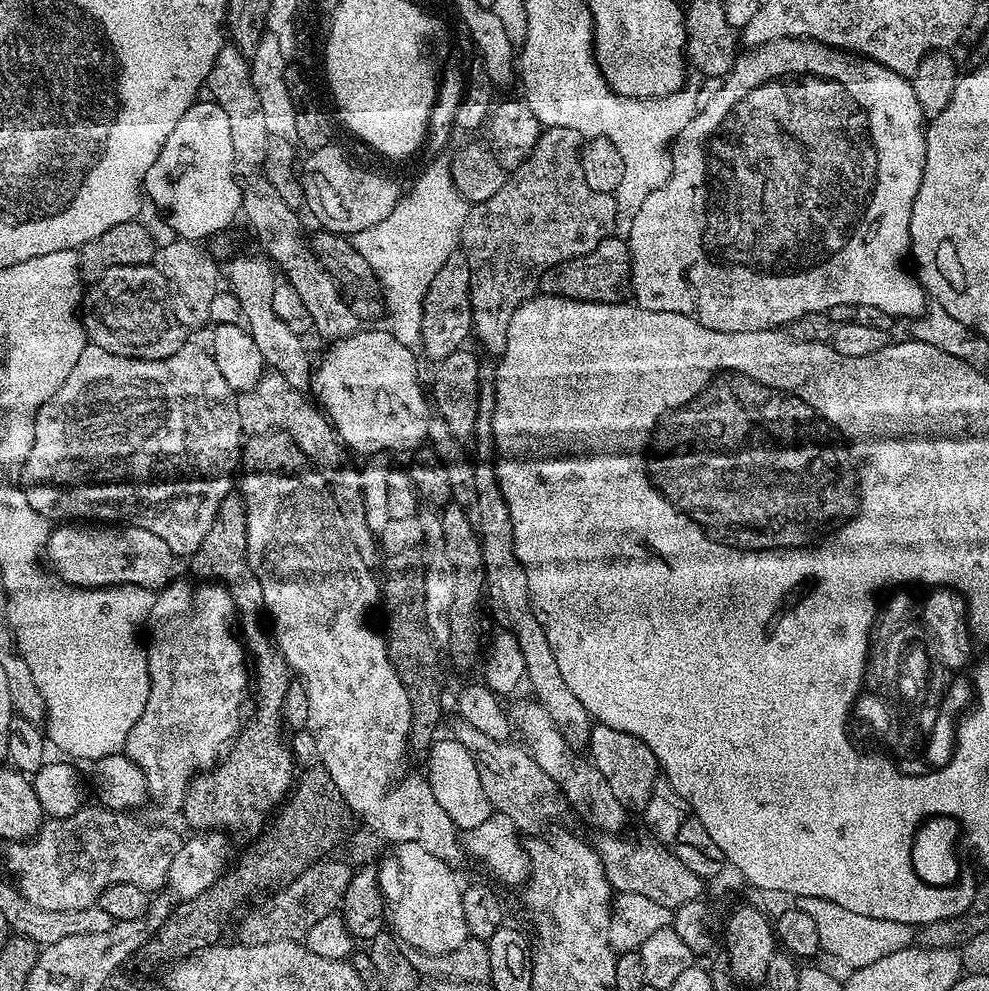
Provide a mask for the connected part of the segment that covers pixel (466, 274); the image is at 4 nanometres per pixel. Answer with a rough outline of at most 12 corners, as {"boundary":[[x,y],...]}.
{"boundary":[[442,262],[422,314],[422,352],[445,360],[472,335],[470,262]]}

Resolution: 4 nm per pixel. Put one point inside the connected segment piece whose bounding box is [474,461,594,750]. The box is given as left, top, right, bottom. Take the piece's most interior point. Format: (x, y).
(508, 596)

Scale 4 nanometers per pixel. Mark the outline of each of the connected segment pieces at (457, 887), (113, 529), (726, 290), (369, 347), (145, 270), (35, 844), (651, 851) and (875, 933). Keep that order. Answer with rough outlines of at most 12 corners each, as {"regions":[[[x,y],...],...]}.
{"regions":[[[397,844],[395,935],[433,958],[470,937],[449,861]],[[64,522],[51,571],[73,588],[159,590],[178,557],[158,534]],[[737,55],[626,239],[710,330],[923,316],[911,79]],[[388,330],[335,341],[315,399],[353,453],[428,439],[417,353]],[[151,264],[87,285],[87,339],[110,354],[170,358],[186,329]],[[83,806],[3,845],[42,910],[167,885],[182,836]],[[599,839],[616,892],[673,910],[705,881],[659,842]],[[799,897],[821,949],[848,970],[906,951],[913,925]]]}

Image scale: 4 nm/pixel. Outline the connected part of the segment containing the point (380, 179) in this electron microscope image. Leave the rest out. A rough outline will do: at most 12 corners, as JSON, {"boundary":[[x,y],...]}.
{"boundary":[[327,144],[303,157],[307,211],[355,234],[392,213],[402,188]]}

